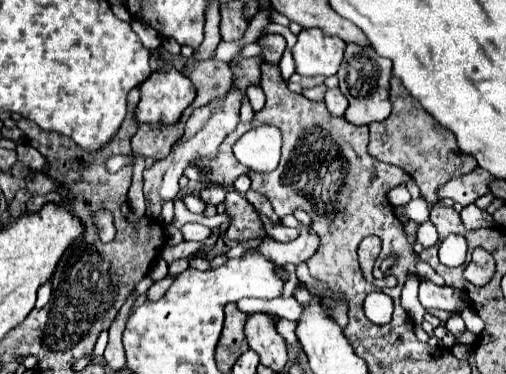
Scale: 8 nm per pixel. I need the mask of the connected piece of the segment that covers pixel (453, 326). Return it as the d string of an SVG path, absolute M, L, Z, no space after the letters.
M455 312L455 314L453 314L453 318L449 318L449 320L447 320L445 328L453 334L453 338L459 338L459 336L467 330L467 328L465 328L465 324L463 324L463 320L461 320L461 316L459 316L459 312Z

